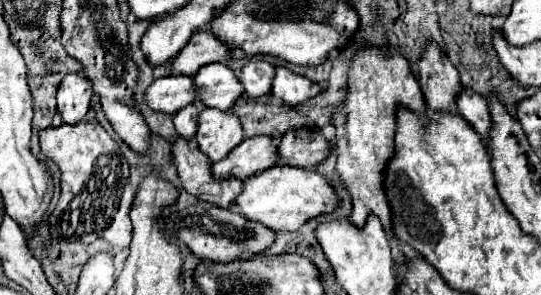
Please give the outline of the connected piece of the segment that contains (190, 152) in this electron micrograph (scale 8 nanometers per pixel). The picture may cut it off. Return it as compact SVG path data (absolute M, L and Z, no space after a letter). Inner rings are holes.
M178 138L172 144L172 164L178 170L178 178L184 190L200 200L206 200L222 208L230 208L230 204L234 202L234 196L240 192L240 186L242 186L240 180L224 182L224 180L216 180L210 174L212 162L208 156L204 156L198 150L194 140L190 140L188 144L182 144L182 138Z

